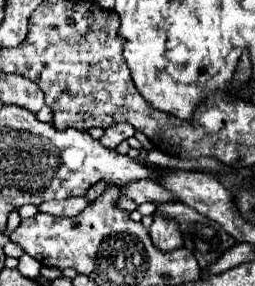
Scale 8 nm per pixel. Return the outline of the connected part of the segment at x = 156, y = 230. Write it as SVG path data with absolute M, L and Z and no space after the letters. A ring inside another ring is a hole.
M154 215L150 235L152 235L152 243L160 251L174 251L184 245L180 229L176 227L176 223L172 223L172 219L164 219L164 215Z

